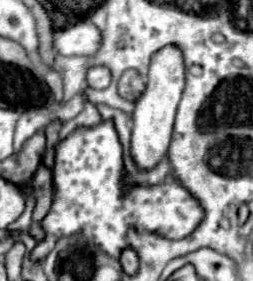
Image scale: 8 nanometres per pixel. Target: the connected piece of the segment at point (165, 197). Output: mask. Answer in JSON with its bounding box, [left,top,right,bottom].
[32,121,203,261]

